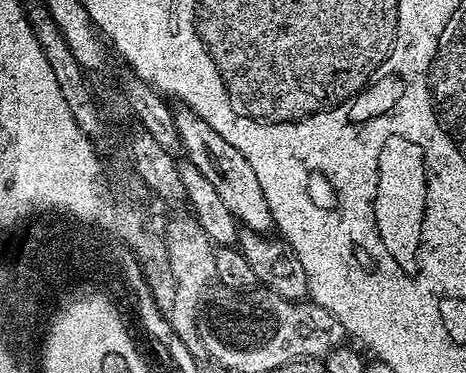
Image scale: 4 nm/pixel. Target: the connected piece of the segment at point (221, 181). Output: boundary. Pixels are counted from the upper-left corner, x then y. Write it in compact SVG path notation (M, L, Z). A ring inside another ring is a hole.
M180 108L173 113L173 120L180 137L180 150L187 161L192 162L211 186L218 192L222 204L230 210L236 221L254 233L267 235L273 229L274 223L270 204L266 204L266 196L262 192L262 184L258 184L258 176L254 176L254 168L250 168L250 160L230 144L223 136L218 136L202 116L192 110Z

